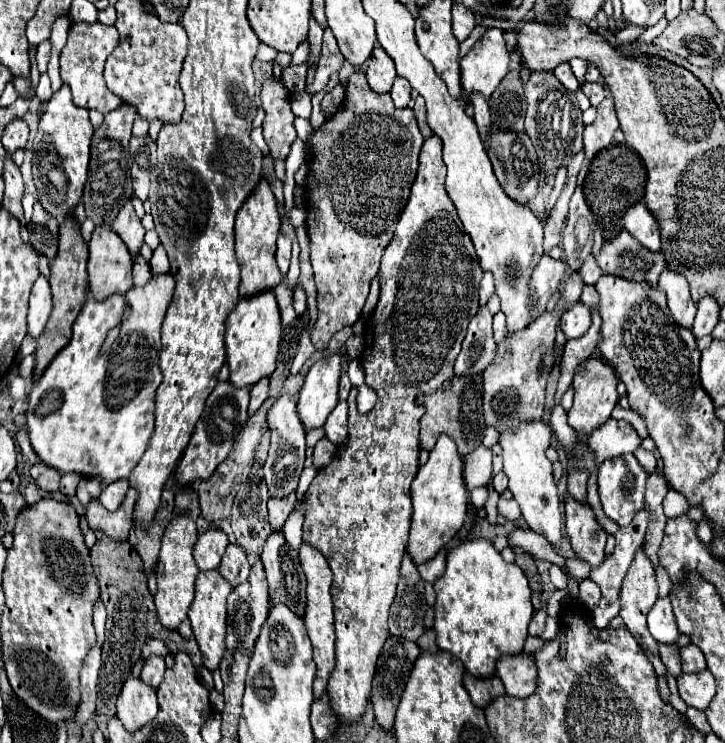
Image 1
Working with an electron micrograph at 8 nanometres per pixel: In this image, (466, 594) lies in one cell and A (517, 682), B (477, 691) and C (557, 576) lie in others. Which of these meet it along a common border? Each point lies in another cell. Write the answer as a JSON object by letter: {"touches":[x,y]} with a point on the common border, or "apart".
{"A":{"touches":[503,656]},"B":{"touches":[479,677]},"C":"apart"}

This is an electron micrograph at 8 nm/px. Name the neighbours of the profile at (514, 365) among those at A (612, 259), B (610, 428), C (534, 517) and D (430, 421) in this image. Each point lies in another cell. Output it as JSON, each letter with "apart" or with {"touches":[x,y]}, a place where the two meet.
{"A":"apart","B":"apart","C":{"touches":[518,421]},"D":{"touches":[481,399]}}

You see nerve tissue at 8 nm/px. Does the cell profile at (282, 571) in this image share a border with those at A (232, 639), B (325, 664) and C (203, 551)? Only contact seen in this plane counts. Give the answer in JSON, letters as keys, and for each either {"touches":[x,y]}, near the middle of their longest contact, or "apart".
{"A":{"touches":[266,580]},"B":{"touches":[305,582]},"C":"apart"}

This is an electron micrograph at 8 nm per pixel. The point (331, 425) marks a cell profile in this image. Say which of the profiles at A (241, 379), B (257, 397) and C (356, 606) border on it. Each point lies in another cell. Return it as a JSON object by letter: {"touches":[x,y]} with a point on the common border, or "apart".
{"A":"apart","B":"apart","C":{"touches":[347,424]}}

